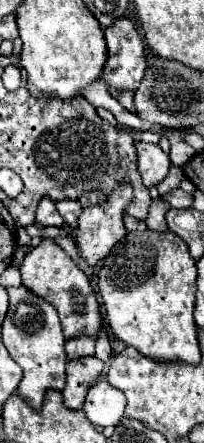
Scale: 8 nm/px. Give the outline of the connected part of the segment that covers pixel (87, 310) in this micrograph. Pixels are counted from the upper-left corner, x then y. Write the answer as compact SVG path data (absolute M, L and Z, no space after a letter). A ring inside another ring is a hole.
M44 238L40 246L32 248L26 254L24 262L20 264L20 274L22 274L22 284L32 294L44 298L46 302L50 302L56 308L66 340L78 338L78 336L90 336L94 340L98 338L98 334L102 330L102 314L98 308L96 294L90 286L90 280L74 264L74 260L58 244L54 244L54 240Z

